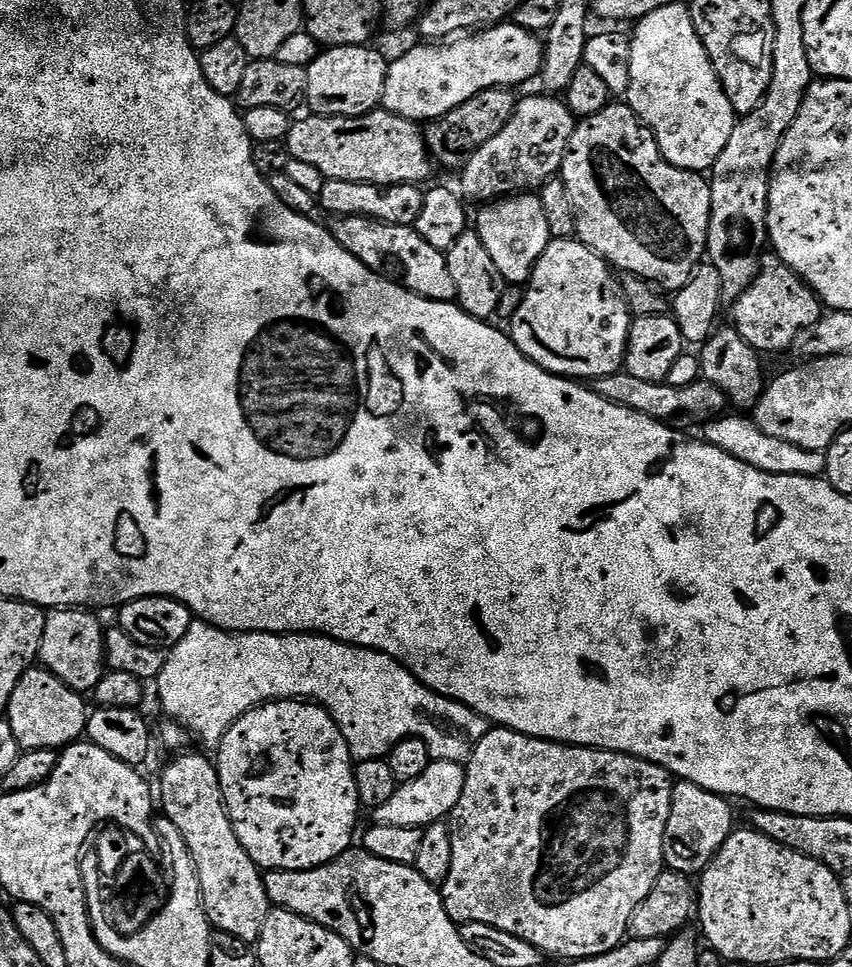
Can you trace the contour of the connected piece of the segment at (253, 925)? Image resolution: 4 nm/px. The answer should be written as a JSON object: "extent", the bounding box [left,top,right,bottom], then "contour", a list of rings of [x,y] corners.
{"extent":[158,751,270,945],"contour":[[[192,751],[173,755],[176,757],[165,766],[160,776],[158,800],[164,803],[166,820],[178,826],[194,856],[205,912],[213,929],[255,945],[270,911],[264,878],[250,854],[246,854],[242,842],[238,842],[238,834],[234,834],[215,763]]]}

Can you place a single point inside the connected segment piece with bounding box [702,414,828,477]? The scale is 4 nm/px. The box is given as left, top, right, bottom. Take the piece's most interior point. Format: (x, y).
(740, 437)

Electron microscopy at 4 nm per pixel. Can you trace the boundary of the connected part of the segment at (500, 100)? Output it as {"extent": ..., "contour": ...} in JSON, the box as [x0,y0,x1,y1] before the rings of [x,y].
{"extent":[424,88,517,169],"contour":[[[491,88],[482,94],[474,94],[470,102],[462,102],[462,106],[450,110],[450,114],[442,114],[442,118],[431,121],[424,128],[424,140],[428,143],[433,161],[448,168],[463,169],[469,158],[486,146],[486,142],[490,142],[490,138],[494,138],[506,122],[510,122],[517,99],[517,93],[511,88]]]}

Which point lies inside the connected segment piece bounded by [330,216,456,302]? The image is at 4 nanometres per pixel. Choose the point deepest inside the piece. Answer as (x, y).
(398, 253)

